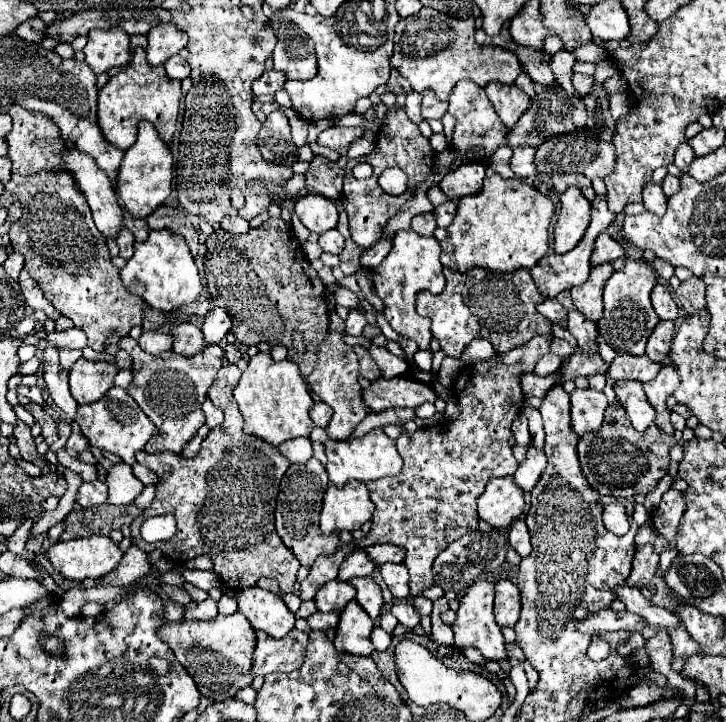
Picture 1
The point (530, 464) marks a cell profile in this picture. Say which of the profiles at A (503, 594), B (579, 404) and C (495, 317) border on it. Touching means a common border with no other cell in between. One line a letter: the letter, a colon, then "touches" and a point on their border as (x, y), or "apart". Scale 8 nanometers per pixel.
A: apart
B: apart
C: apart

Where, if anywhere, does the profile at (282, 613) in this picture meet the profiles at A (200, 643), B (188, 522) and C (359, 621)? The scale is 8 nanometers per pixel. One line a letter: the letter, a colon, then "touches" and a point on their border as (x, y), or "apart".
A: touches (246, 618)
B: touches (246, 587)
C: apart

